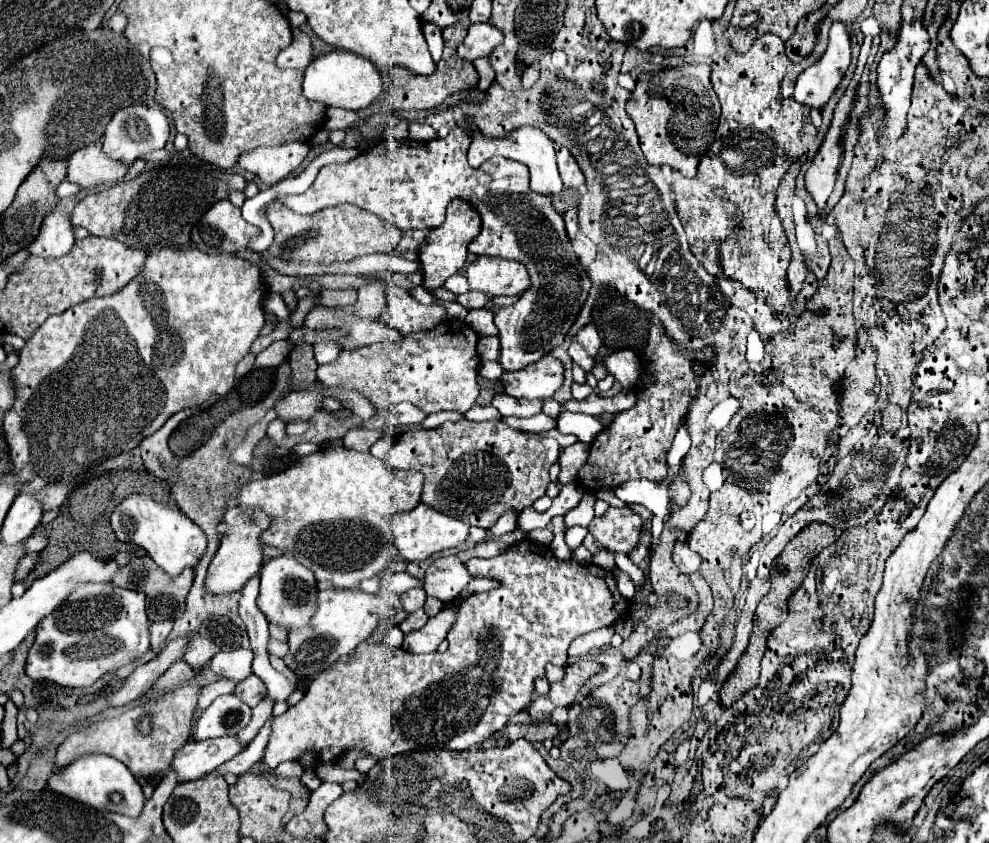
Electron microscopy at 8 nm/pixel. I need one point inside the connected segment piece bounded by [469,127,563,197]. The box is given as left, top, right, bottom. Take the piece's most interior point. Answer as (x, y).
(526, 144)

